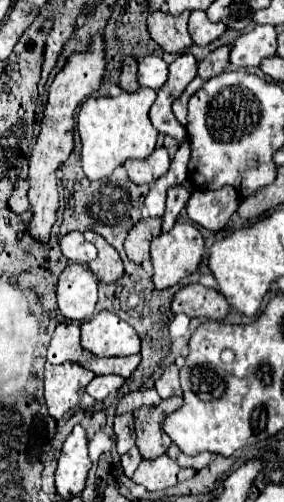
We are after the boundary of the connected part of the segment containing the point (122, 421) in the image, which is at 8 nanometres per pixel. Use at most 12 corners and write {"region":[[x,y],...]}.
{"region":[[116,415],[114,433],[120,455],[134,443],[134,417]]}

